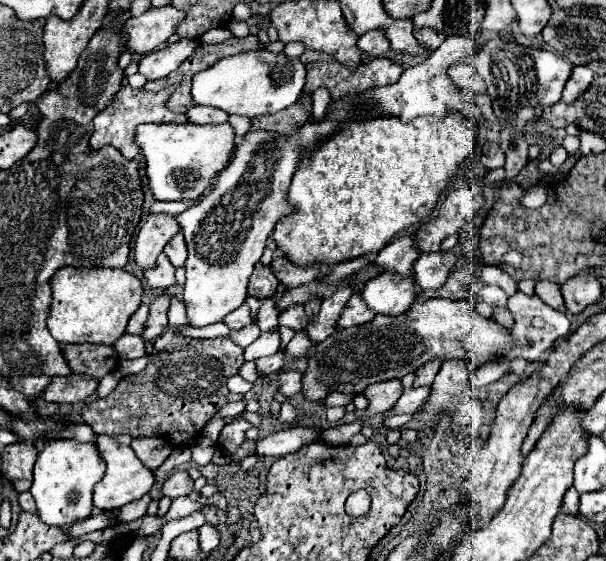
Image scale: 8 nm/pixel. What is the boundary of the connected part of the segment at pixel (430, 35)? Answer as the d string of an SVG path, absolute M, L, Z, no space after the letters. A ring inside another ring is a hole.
M416 28L416 30L414 30L414 36L418 38L418 42L426 44L430 50L438 48L438 46L446 40L446 34L434 32L434 30L430 30L430 28Z

